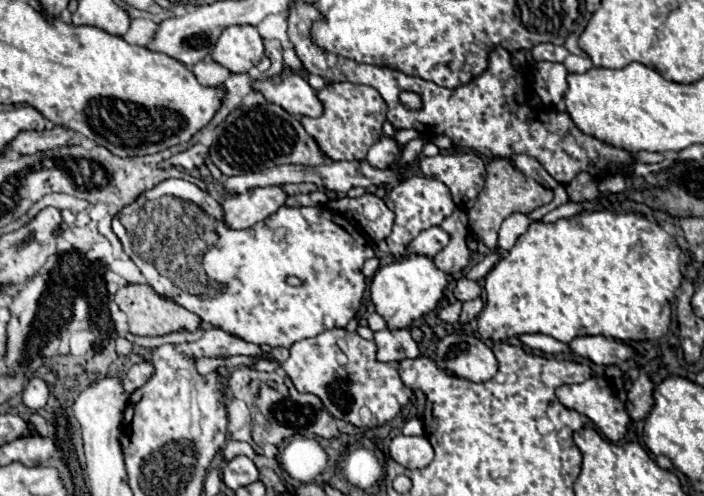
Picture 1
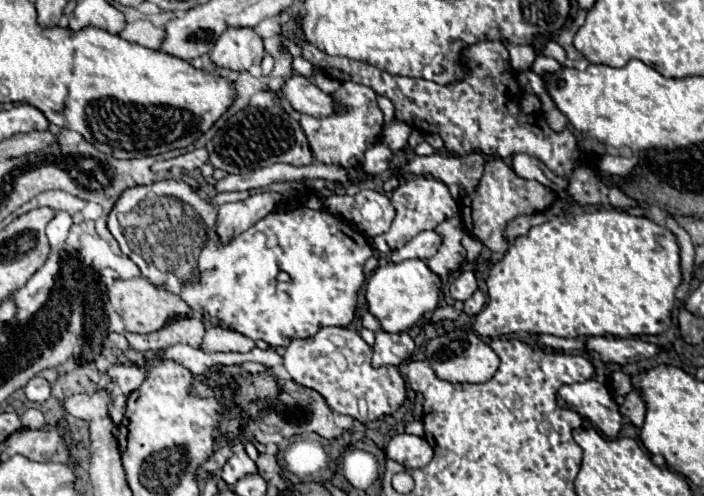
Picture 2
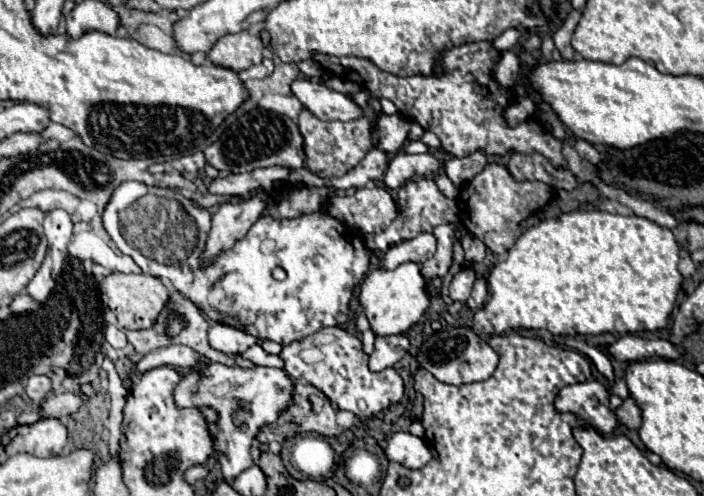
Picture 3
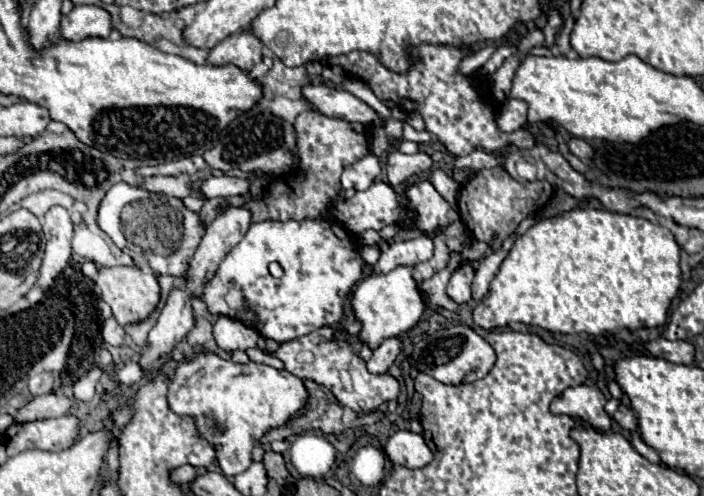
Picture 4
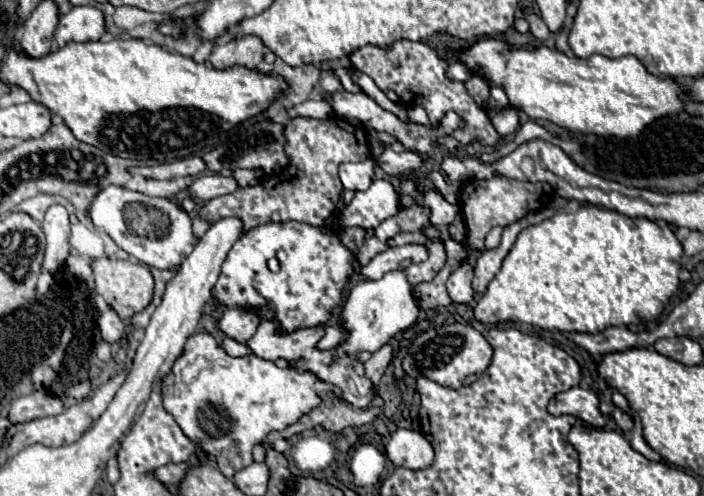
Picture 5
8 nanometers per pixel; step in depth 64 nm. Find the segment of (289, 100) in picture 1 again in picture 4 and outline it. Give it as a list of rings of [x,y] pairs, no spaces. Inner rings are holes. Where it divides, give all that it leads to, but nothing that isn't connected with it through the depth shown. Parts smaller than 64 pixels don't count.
[[[306,84],[302,86],[302,98],[312,104],[312,108],[328,118],[340,118],[348,122],[362,122],[378,126],[380,120],[370,106],[366,106],[360,98],[336,90],[326,84]]]

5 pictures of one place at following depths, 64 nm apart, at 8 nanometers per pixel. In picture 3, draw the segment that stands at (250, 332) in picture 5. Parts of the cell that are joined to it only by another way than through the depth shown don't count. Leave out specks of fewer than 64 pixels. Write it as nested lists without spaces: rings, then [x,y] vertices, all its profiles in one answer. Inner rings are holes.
[[[214,324],[208,330],[208,342],[214,350],[220,350],[226,354],[240,354],[240,352],[246,352],[248,346],[254,346],[256,338],[226,324]]]

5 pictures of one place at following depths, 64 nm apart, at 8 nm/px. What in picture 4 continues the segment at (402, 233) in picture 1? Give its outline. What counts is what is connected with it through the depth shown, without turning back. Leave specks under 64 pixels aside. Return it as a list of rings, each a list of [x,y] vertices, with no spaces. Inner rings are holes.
[[[430,180],[408,186],[406,200],[410,210],[414,212],[414,230],[434,232],[436,228],[446,228],[460,218],[456,206],[446,202]]]

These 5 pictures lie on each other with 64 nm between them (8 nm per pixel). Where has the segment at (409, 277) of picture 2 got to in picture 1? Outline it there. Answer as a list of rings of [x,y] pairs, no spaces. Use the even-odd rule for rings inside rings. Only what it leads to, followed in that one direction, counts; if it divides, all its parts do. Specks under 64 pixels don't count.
[[[414,254],[408,256],[402,262],[392,262],[388,266],[382,266],[370,284],[372,302],[376,306],[376,312],[388,322],[388,328],[408,328],[416,318],[428,314],[434,310],[448,286],[446,274],[432,264],[430,256]]]

